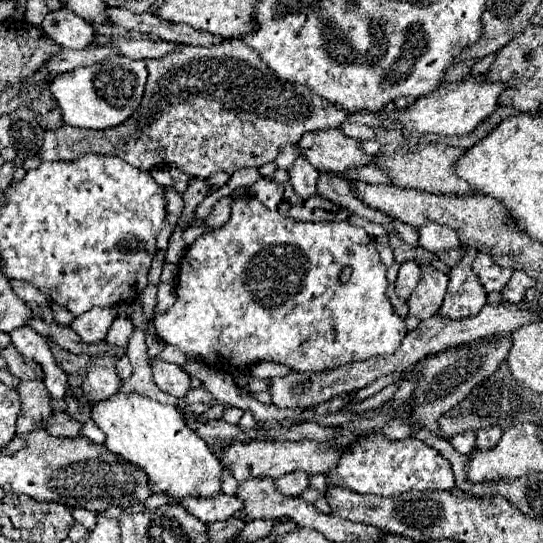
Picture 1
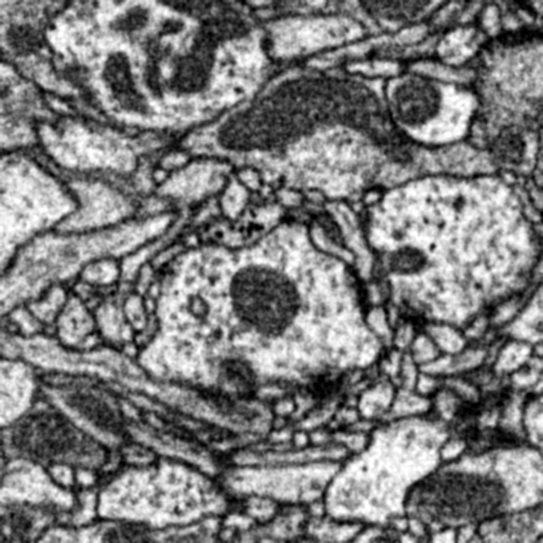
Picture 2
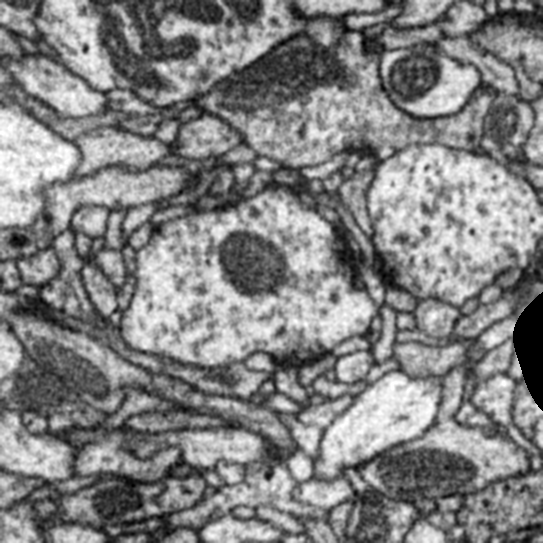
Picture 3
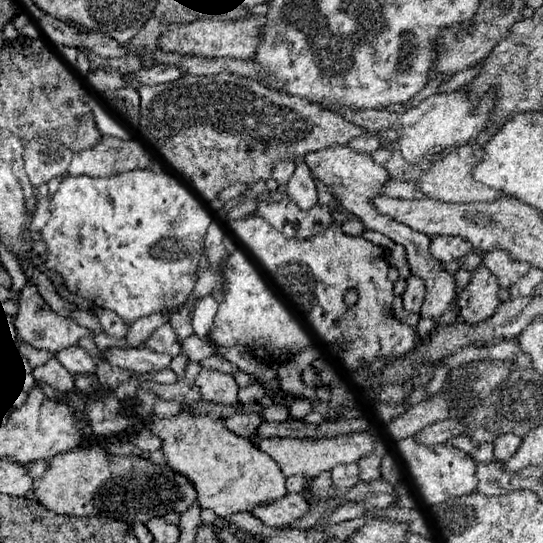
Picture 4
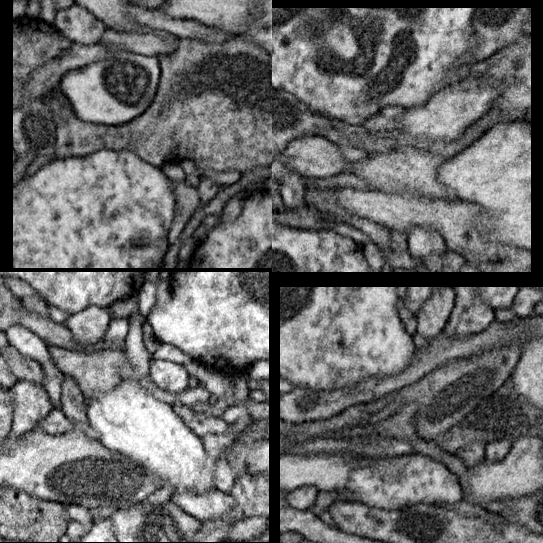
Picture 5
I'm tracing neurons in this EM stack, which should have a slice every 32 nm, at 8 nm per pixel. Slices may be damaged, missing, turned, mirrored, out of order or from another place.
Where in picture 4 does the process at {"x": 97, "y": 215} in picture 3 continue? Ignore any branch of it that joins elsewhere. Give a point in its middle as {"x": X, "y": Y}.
{"x": 444, "y": 249}

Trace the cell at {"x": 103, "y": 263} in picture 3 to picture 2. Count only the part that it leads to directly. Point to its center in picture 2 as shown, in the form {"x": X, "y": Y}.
{"x": 133, "y": 308}

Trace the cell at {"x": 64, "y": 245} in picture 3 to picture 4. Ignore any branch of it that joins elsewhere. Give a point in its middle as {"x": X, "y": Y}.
{"x": 478, "y": 303}

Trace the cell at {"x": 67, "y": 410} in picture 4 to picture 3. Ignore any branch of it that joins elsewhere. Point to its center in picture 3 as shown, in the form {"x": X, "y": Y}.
{"x": 528, "y": 407}

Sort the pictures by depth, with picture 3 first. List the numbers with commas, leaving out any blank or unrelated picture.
3, 5, 1, 2, 4

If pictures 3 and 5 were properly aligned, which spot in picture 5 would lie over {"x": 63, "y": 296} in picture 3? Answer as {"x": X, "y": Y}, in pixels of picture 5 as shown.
{"x": 471, "y": 321}

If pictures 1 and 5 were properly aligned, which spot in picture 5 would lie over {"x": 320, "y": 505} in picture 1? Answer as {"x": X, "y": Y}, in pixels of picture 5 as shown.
{"x": 328, "y": 520}

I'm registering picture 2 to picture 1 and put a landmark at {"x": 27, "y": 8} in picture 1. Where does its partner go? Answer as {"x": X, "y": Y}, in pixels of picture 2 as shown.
{"x": 501, "y": 21}

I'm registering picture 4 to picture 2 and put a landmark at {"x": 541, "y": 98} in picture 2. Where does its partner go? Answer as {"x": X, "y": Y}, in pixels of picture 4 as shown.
{"x": 14, "y": 106}

